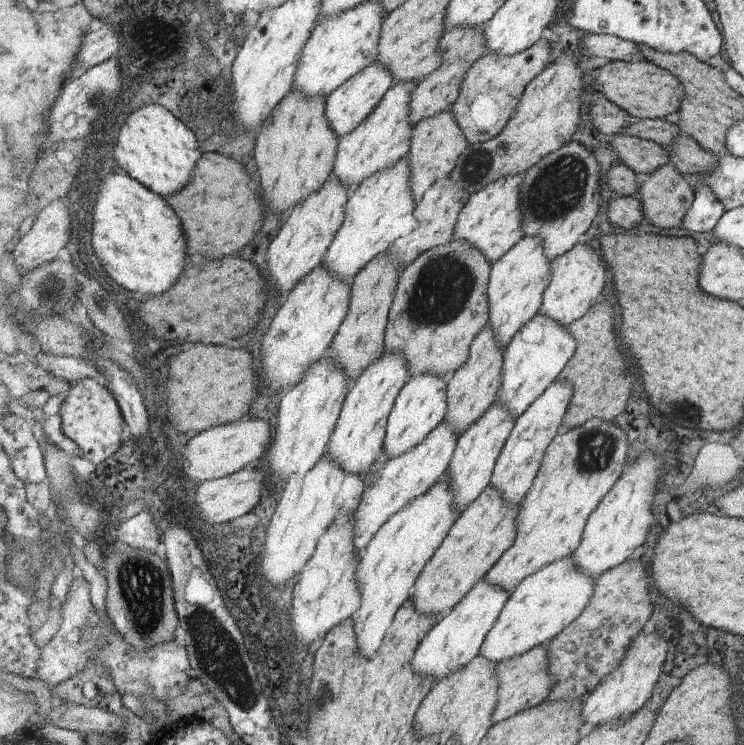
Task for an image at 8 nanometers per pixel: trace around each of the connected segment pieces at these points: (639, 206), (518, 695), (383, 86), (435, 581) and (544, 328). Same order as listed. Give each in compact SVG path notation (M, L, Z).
M614 195L606 214L617 229L625 232L635 231L637 226L643 224L643 220L647 220L641 198L633 195Z
M548 644L533 648L521 656L498 663L499 706L493 716L494 724L517 716L519 712L539 706L547 700L555 688L555 676L551 674L550 649Z
M375 62L365 70L355 74L353 78L347 80L342 87L337 88L327 97L327 118L331 122L331 128L339 134L339 139L353 132L362 122L365 122L378 104L382 102L387 91L395 85L395 76L385 64Z
M489 484L482 495L461 513L442 547L423 568L410 597L415 600L415 608L423 614L435 616L455 608L479 580L486 578L486 574L498 563L505 551L515 544L520 507L511 504L503 492Z
M537 314L509 343L506 367L503 368L503 386L499 390L498 402L507 404L515 418L519 418L545 392L578 351L579 342L565 324L551 320L551 316Z

